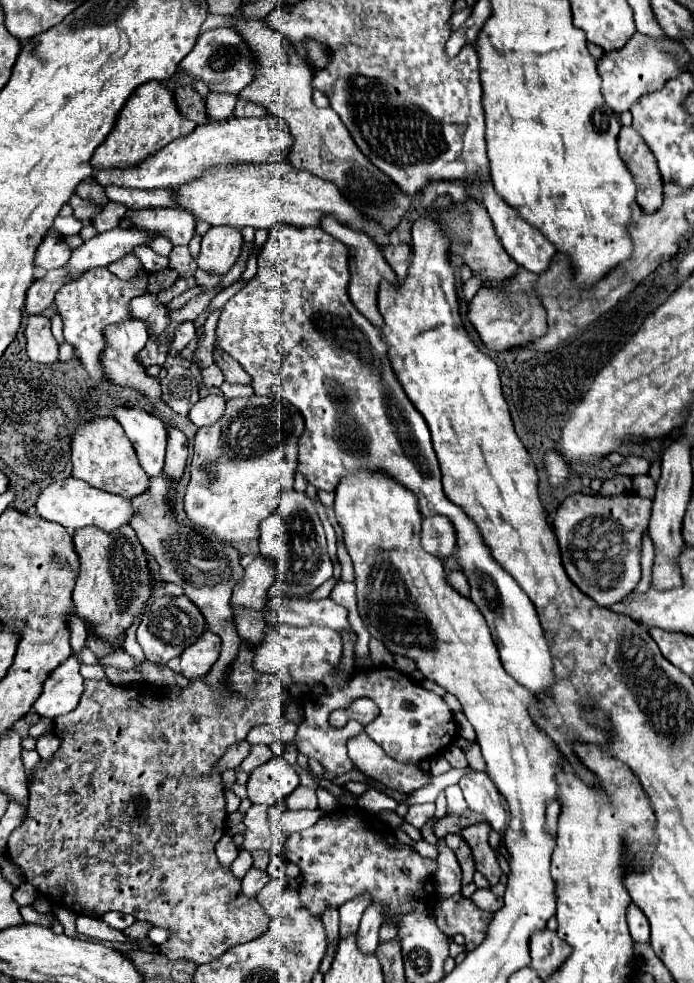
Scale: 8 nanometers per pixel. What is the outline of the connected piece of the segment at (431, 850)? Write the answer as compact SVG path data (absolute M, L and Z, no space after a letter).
M423 839L420 841L414 841L412 847L423 857L431 859L436 859L439 853L435 845L429 844Z

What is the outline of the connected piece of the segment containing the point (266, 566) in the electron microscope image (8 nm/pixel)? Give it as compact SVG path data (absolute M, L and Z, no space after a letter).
M258 555L252 565L246 567L246 575L238 587L234 587L232 593L232 609L242 607L242 609L258 609L262 611L266 607L266 591L274 583L276 571L274 571L274 561Z

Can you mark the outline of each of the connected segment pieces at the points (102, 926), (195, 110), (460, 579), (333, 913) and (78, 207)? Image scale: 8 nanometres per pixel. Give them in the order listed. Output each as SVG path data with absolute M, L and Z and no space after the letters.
M76 919L76 929L82 935L96 937L96 939L106 939L106 941L118 941L118 943L128 943L130 937L124 935L124 931L110 927L104 921L88 921L88 919Z
M182 85L182 87L176 87L174 89L174 99L176 99L176 105L178 105L178 111L202 125L202 123L208 123L208 117L206 117L206 105L202 101L202 97L196 93L196 89L192 85Z
M450 571L450 577L448 577L448 573L446 573L446 581L448 581L460 595L468 597L470 587L468 587L468 581L466 581L466 577L464 577L462 571Z
M328 909L322 917L322 923L324 923L324 929L326 929L326 937L328 937L328 943L330 945L338 945L340 941L340 935L338 935L338 911L336 909Z
M76 193L70 197L68 203L70 203L70 207L74 209L74 217L80 219L80 221L90 221L90 219L94 219L94 215L100 213L98 207L94 207L92 203L86 203L84 199L78 199Z

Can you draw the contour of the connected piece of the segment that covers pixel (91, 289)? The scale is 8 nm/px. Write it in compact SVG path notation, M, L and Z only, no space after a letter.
M96 267L96 269L86 271L82 279L62 285L60 291L56 293L56 311L64 321L64 337L76 349L76 357L82 361L90 377L108 381L102 375L100 365L98 365L100 351L106 343L102 339L102 331L106 325L130 317L128 303L130 299L146 293L146 283L148 283L148 275L138 275L132 281L122 281L116 275L112 275L108 269Z

